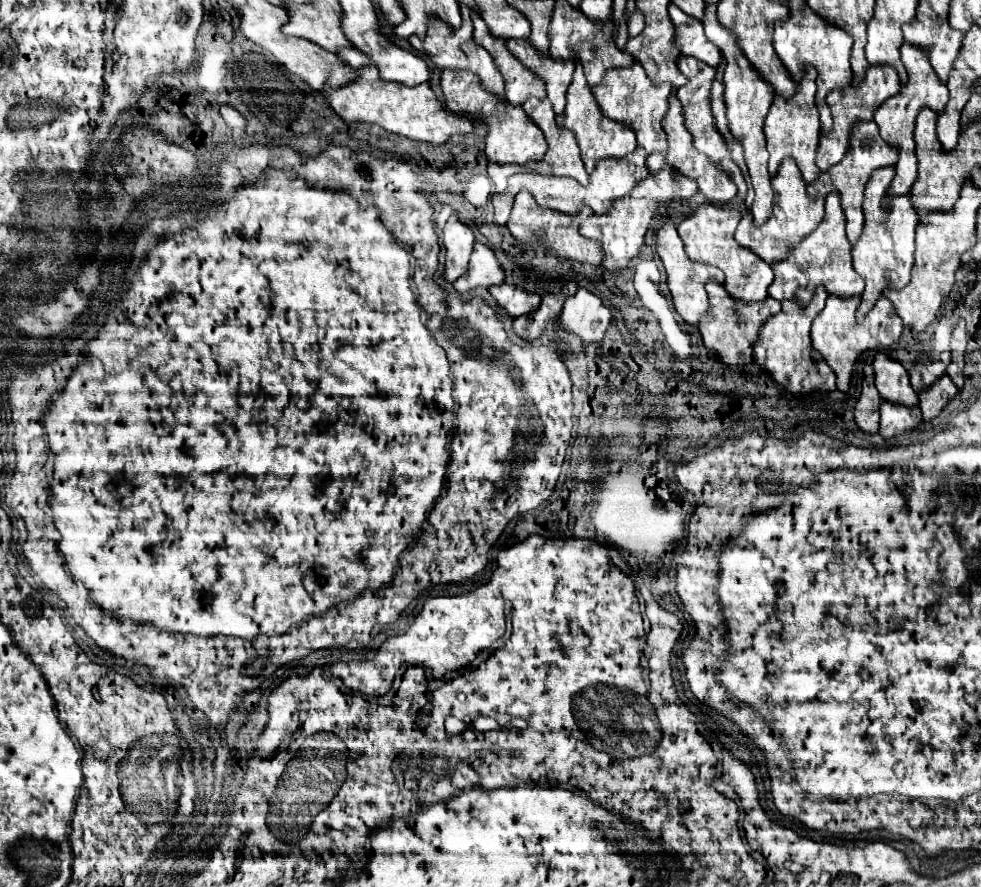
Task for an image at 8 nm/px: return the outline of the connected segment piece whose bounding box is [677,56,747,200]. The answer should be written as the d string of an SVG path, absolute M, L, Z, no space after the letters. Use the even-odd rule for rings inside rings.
M681 56L679 62L677 62L677 68L687 78L687 84L677 88L677 98L679 98L681 106L683 106L683 118L685 118L685 124L687 124L689 132L691 132L691 136L693 136L695 150L707 154L713 164L719 164L723 168L723 172L727 172L731 182L737 186L737 198L743 200L745 194L747 194L745 180L743 180L741 170L737 168L737 164L731 160L731 156L729 156L729 152L727 152L727 148L723 144L723 138L715 128L715 120L713 120L711 108L709 108L709 88L711 88L711 80L715 76L715 68L703 64L703 62L699 62L697 58L691 58L691 56Z

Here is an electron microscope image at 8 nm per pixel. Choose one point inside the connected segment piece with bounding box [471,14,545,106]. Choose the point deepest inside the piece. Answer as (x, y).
(520, 84)

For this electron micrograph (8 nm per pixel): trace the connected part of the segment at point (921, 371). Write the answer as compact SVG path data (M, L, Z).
M943 352L935 362L927 364L927 366L913 366L909 370L909 374L911 374L911 386L915 388L915 392L923 392L935 380L939 380L939 376L943 376L949 362L951 362L951 354Z

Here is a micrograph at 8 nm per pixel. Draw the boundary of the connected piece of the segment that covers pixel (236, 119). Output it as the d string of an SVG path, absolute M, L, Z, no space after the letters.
M221 106L219 112L231 130L245 130L245 120L237 110L233 110L231 106Z

